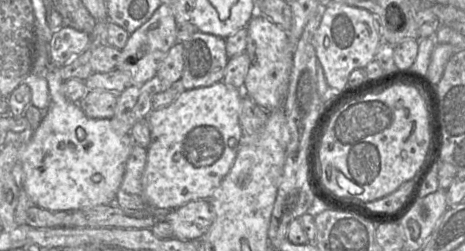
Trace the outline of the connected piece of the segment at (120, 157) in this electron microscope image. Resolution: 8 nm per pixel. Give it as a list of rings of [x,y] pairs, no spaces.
[[[52,66],[45,77],[48,80],[50,106],[29,141],[19,149],[22,189],[35,206],[52,212],[115,203],[134,145],[131,136],[116,133],[111,119],[87,117],[78,103],[69,101],[62,92],[64,81],[60,67]]]

